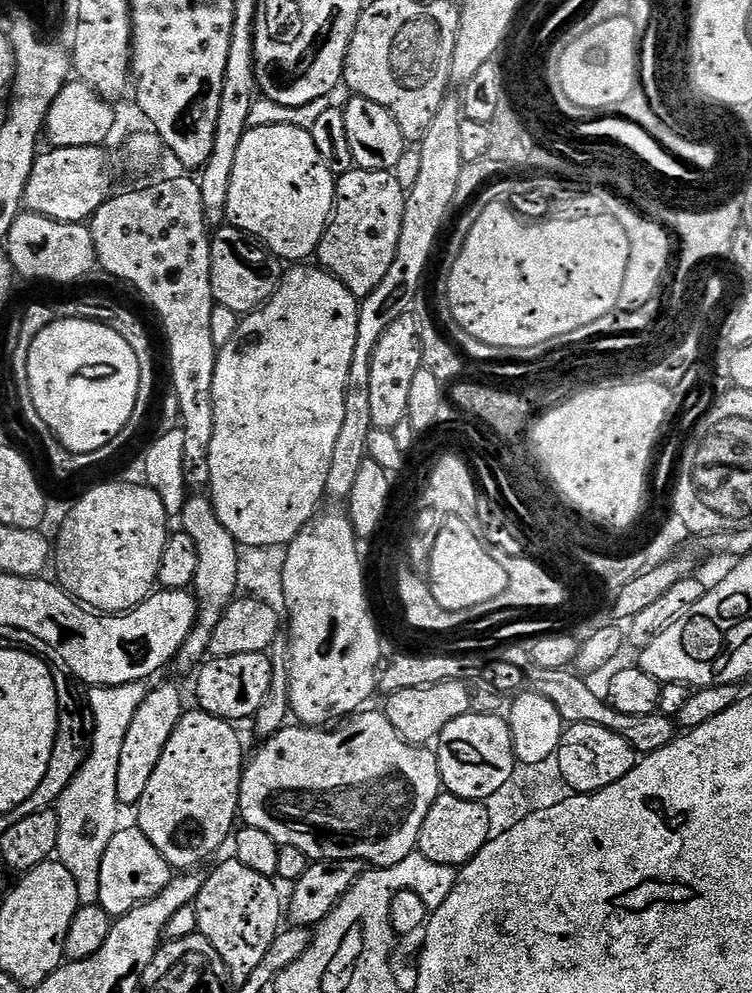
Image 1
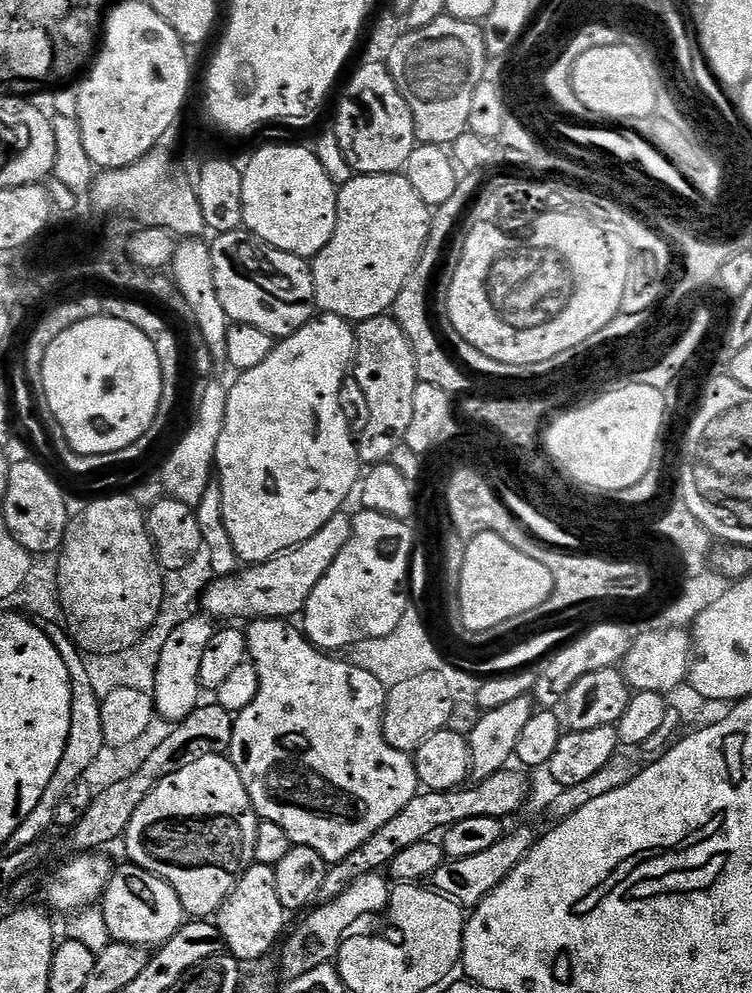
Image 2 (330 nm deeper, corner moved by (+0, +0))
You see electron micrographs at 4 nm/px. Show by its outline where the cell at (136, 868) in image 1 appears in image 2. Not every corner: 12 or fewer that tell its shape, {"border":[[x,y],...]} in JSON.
{"border":[[124,862],[104,887],[113,941],[159,946],[186,923],[178,894]]}

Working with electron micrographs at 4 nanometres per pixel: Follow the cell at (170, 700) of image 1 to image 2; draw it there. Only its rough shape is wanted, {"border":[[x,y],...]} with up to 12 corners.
{"border":[[193,614],[167,639],[150,693],[160,718],[201,703],[198,666],[217,625]]}

